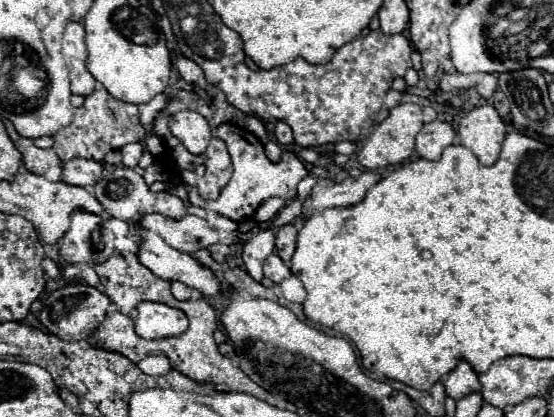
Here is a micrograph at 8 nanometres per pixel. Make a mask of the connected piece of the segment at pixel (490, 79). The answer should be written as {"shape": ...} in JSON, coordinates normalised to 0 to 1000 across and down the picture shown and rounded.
{"shape":[[[874,177],[874,187],[859,206],[866,235],[881,235],[892,225],[899,209],[899,182],[901,177]]]}

